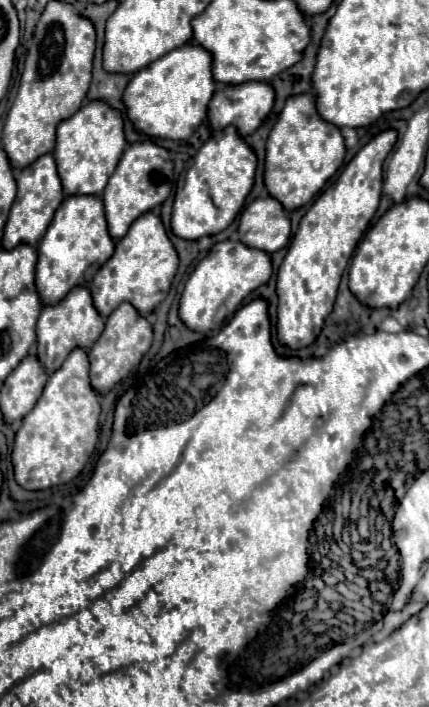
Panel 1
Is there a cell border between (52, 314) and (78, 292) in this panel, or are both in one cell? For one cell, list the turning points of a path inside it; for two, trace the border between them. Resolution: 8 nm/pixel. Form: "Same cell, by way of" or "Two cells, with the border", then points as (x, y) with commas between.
Same cell, by way of (66, 306)

